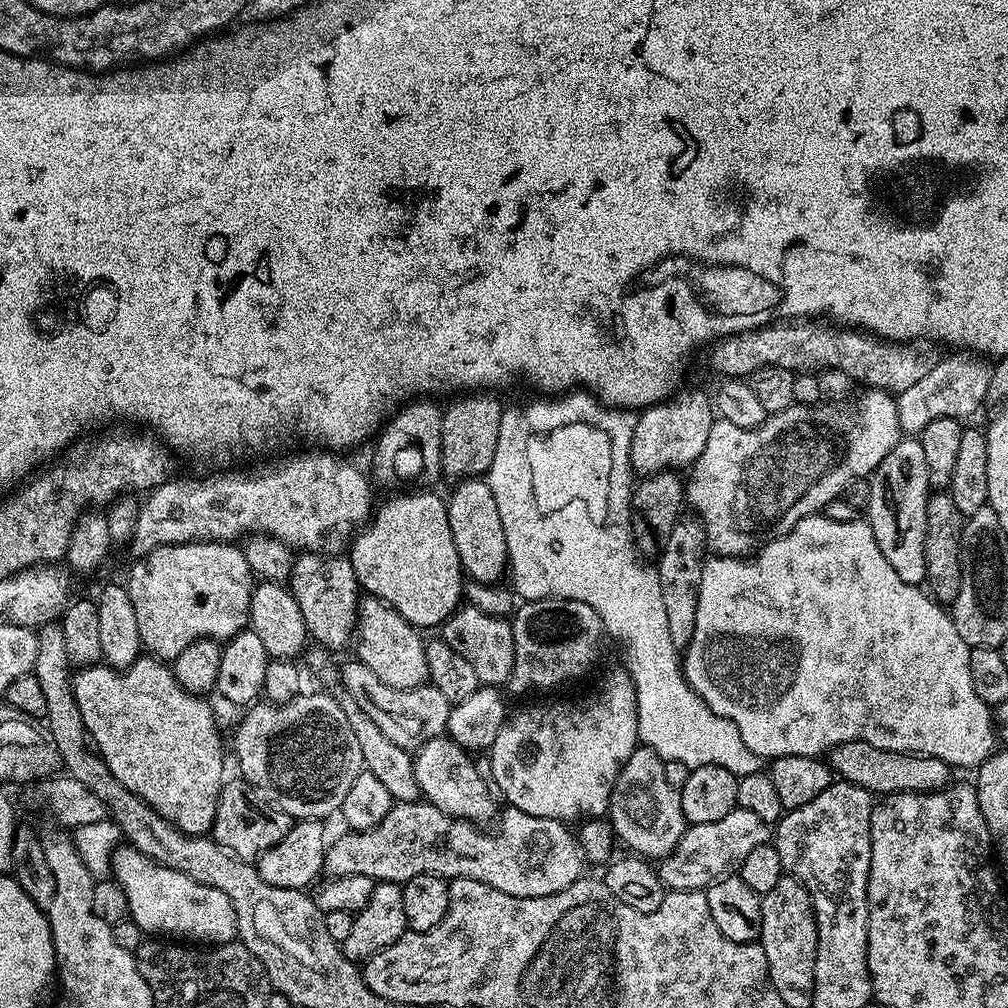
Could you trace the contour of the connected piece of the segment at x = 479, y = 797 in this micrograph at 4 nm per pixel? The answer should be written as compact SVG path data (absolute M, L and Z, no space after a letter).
M447 735L436 736L430 742L424 744L423 747L417 749L414 756L414 774L422 790L430 788L430 795L427 795L426 798L428 803L433 804L440 811L451 814L466 814L468 820L476 825L484 826L487 825L487 820L493 819L492 821L495 821L497 819L498 812L495 812L496 796L492 793L492 788L486 781L476 780L479 778L480 772L471 758L473 757L469 754L469 751L463 749Z

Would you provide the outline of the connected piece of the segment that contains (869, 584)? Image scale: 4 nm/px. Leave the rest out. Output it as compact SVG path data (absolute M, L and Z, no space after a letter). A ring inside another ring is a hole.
M828 514L802 518L794 530L785 536L769 540L755 554L741 558L738 568L730 568L730 584L714 584L714 596L706 596L706 606L694 606L692 637L688 649L682 652L683 678L688 687L705 700L706 706L732 720L742 736L742 742L761 758L780 756L823 757L840 744L866 742L886 751L908 752L916 756L933 756L966 770L968 746L990 746L990 729L994 727L994 712L974 690L971 677L971 652L958 634L951 615L932 599L923 587L904 582L887 562L875 540L868 522L831 520ZM804 704L812 712L804 712Z

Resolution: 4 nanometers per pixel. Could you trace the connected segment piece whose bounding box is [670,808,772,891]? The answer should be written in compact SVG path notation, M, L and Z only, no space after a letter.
M737 808L720 818L717 822L689 825L678 846L672 852L674 856L674 885L671 891L702 890L713 882L737 869L758 845L769 843L772 838L771 825L760 819L758 814Z

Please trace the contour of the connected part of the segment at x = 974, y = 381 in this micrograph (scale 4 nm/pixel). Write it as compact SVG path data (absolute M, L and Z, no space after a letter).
M972 354L952 355L956 356L935 361L925 380L912 386L910 392L901 392L897 395L896 409L900 429L905 435L921 435L930 422L938 419L966 420L966 417L972 415L987 401L992 369L989 361Z

